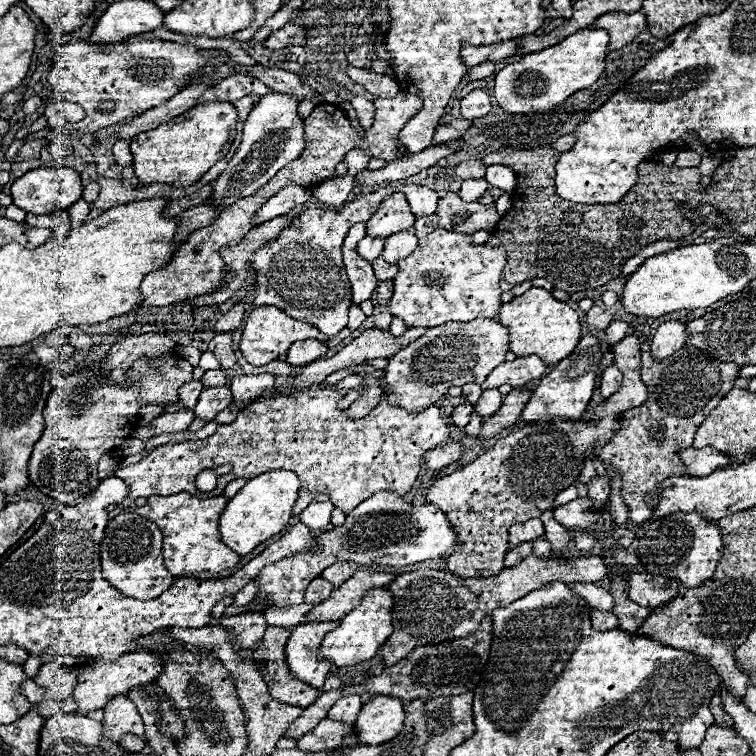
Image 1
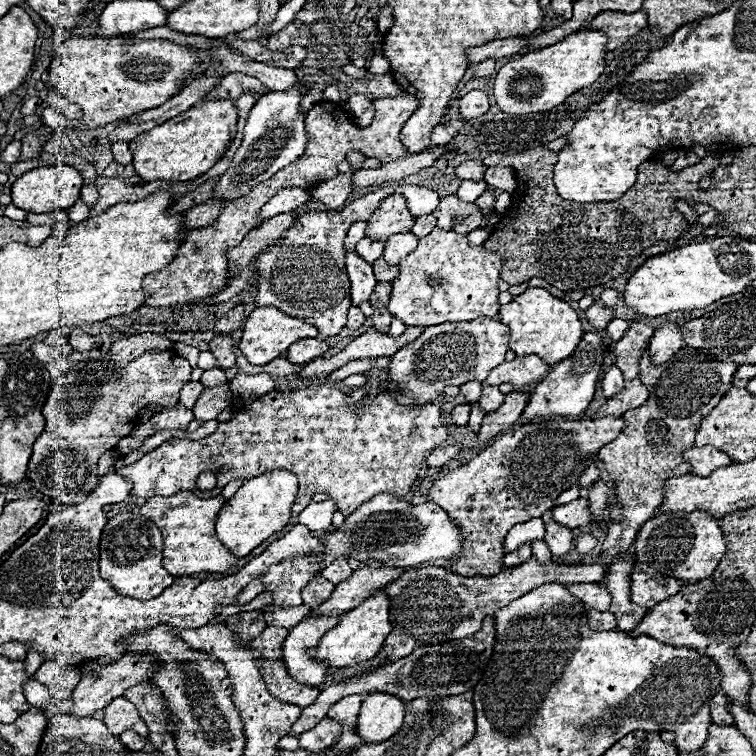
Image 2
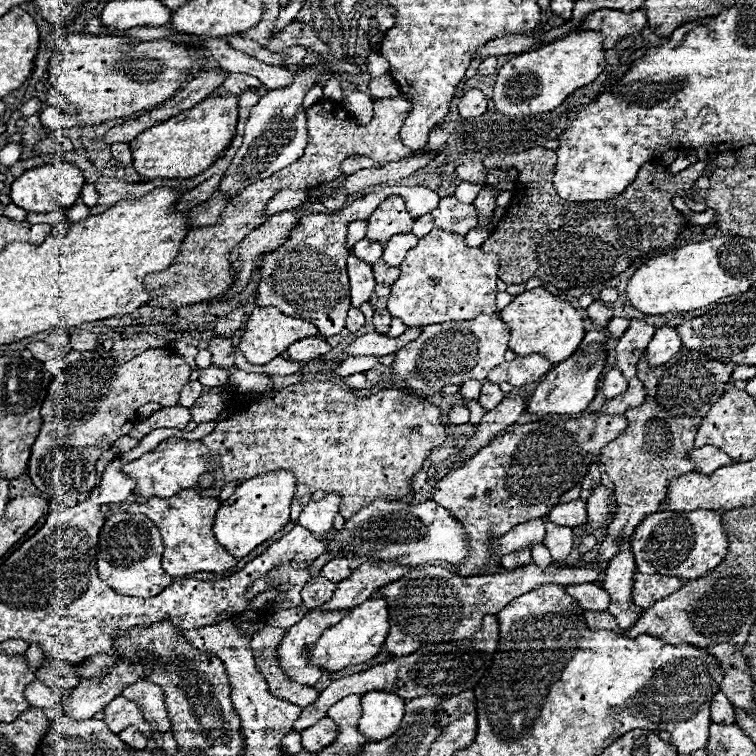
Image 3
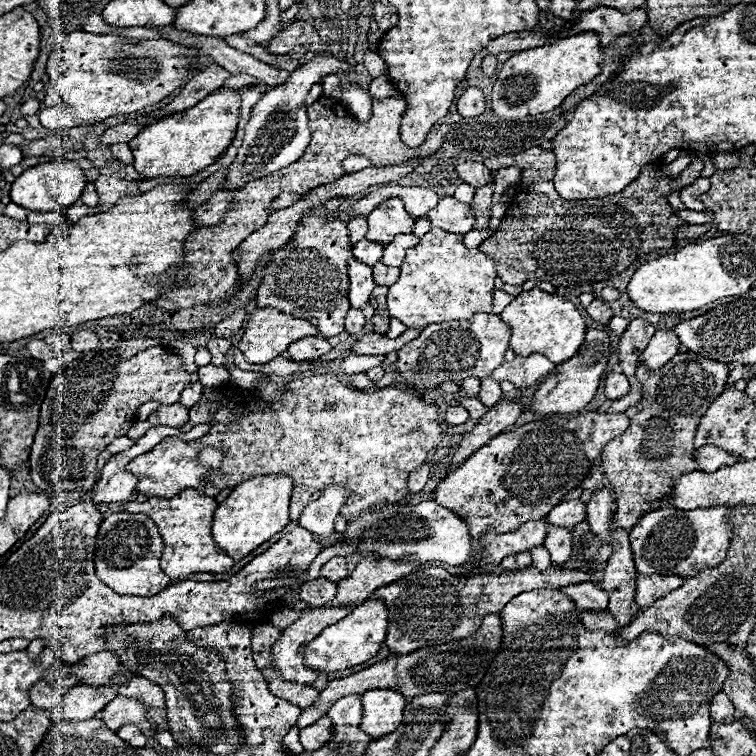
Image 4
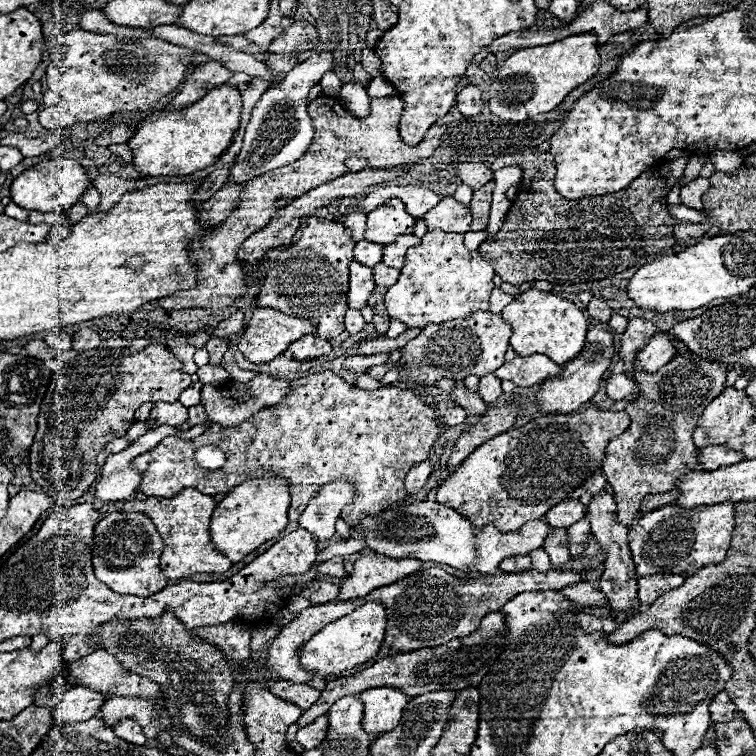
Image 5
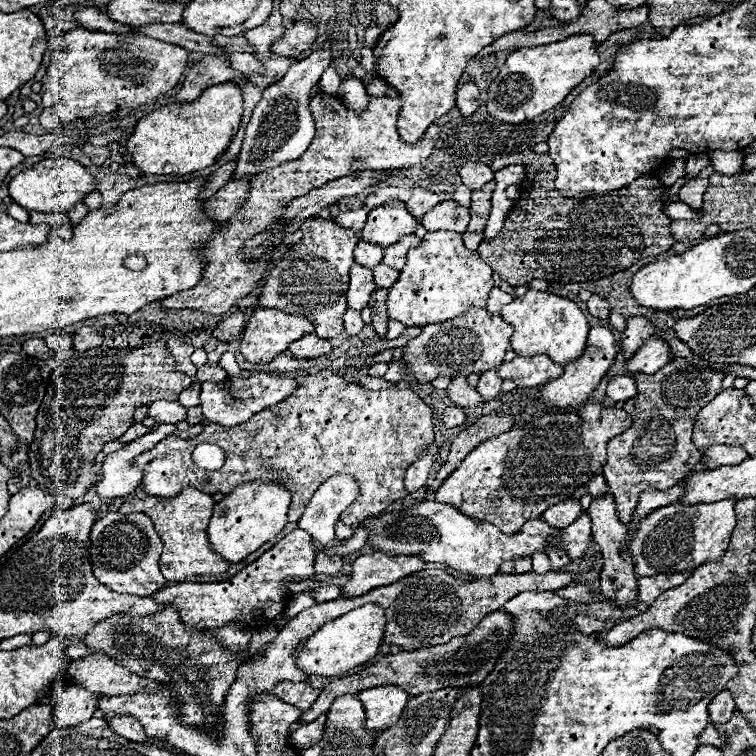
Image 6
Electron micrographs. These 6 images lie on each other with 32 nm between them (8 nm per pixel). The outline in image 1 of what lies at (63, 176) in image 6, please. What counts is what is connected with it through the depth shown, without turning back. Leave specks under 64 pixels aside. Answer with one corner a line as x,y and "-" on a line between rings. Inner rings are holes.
36,168
26,172
12,184
12,198
18,208
30,214
48,214
52,210
68,210
74,202
82,198
82,190
84,186
80,182
80,176
72,168

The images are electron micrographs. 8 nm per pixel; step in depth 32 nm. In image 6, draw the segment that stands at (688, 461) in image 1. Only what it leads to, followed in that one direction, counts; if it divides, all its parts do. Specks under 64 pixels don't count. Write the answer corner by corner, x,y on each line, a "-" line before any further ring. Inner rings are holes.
710,446
702,454
702,462
706,464
706,468
718,468
720,464
740,464
740,460
746,458
746,450
732,446

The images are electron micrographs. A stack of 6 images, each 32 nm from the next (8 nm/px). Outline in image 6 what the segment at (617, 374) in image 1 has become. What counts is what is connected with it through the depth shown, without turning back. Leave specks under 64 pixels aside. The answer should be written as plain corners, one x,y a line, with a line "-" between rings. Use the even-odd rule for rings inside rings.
614,376
608,386
606,386
606,394
608,398
612,398
614,402
618,400
628,400
628,398
634,398
636,396
636,384
632,380
632,376

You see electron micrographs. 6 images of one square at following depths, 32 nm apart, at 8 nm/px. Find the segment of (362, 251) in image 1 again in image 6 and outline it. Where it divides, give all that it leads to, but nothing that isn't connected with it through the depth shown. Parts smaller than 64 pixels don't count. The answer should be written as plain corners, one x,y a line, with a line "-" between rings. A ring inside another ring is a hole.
360,240
356,250
354,250
354,258
358,264
362,264
366,268
374,268
376,264
382,262
382,246

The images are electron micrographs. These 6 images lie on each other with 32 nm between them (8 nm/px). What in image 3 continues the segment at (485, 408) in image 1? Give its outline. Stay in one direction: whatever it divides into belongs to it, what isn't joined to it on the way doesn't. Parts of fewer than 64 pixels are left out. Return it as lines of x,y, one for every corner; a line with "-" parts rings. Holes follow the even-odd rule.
484,382
484,384
482,384
482,392
480,392
478,402
480,402
486,410
496,408
496,406
502,402
502,398
504,398
504,394
500,392
498,384
490,384
490,382

